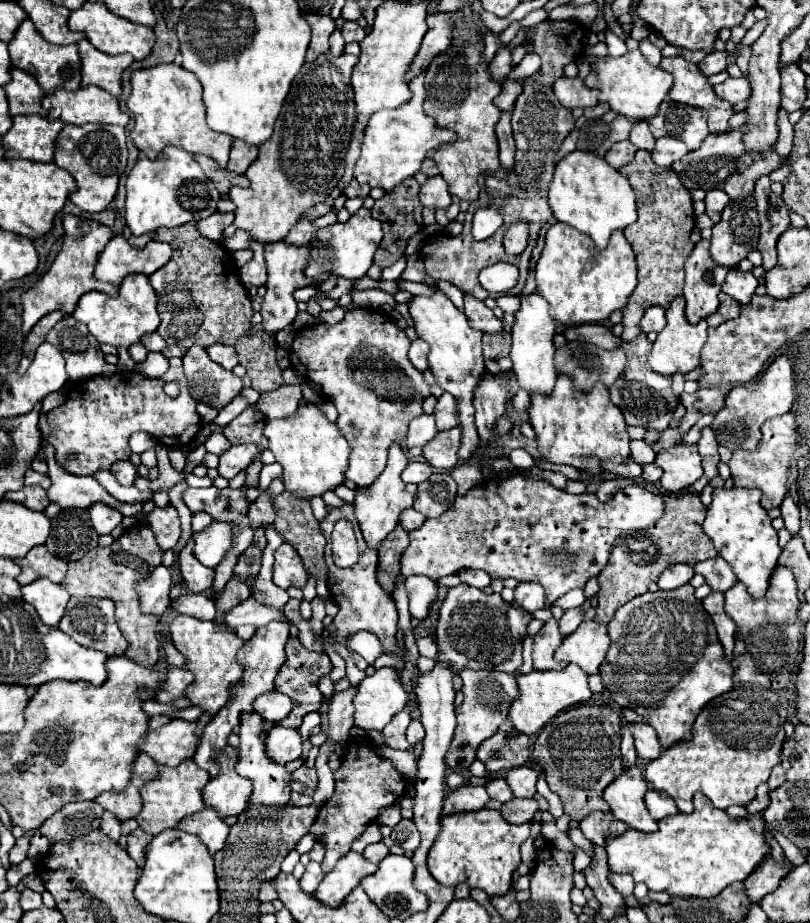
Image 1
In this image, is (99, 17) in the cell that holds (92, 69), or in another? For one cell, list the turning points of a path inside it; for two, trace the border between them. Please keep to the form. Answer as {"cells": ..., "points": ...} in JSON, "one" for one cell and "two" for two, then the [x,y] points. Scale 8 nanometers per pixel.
{"cells":"two","points":[[86,38],[95,49],[107,53],[107,55],[128,53],[135,58],[135,61]]}

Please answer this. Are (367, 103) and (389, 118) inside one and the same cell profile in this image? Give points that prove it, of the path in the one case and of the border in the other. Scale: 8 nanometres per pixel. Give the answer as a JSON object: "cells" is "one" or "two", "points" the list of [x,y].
{"cells":"two","points":[[354,178],[354,166],[357,159],[359,159],[368,120],[373,113],[381,109],[396,109],[408,103],[412,97],[408,84]]}

